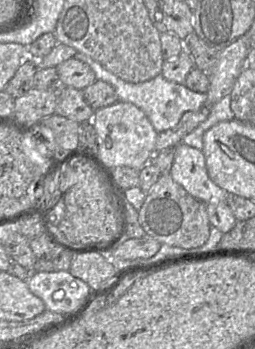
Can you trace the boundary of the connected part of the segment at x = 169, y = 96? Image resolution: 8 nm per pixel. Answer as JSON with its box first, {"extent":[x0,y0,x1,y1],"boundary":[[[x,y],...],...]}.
{"extent":[74,52,207,133],"boundary":[[[77,52],[74,57],[88,64],[98,80],[110,83],[116,90],[118,101],[131,102],[143,110],[158,133],[175,127],[185,112],[199,110],[207,99],[207,94],[194,92],[184,84],[167,80],[161,73],[147,81],[132,83],[119,78],[84,53]]]}

